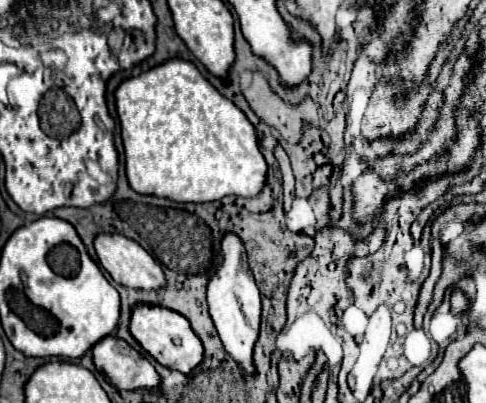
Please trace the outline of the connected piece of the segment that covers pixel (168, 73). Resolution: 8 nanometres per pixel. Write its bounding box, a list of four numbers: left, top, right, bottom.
[114,59,268,203]

